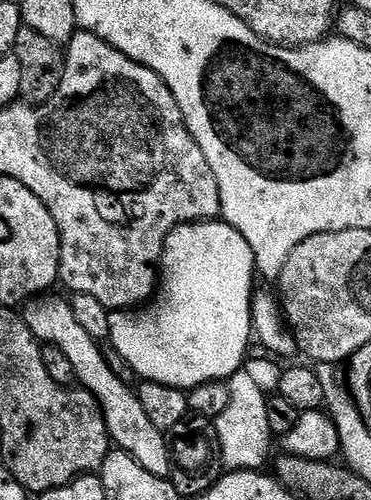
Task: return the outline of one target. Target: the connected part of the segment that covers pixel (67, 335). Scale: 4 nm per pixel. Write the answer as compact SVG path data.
M43 293L35 295L33 299L26 300L21 308L24 321L28 329L45 345L56 346L68 357L77 382L87 391L91 391L102 410L104 421L108 425L111 444L117 450L131 455L148 473L156 473L156 477L170 478L170 444L167 432L161 431L156 425L152 425L148 413L144 413L144 405L140 405L140 397L133 386L122 380L123 376L104 361L104 353L99 340L88 337L88 332L76 321L72 314L70 299L54 295L55 293Z

